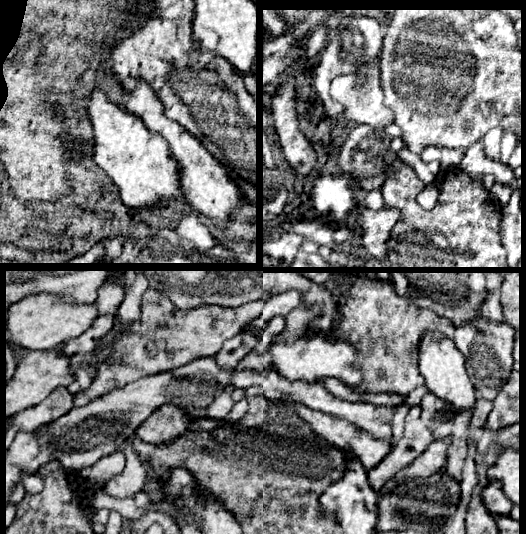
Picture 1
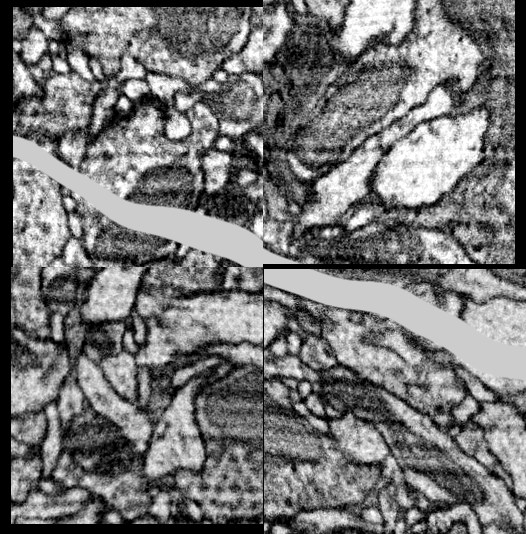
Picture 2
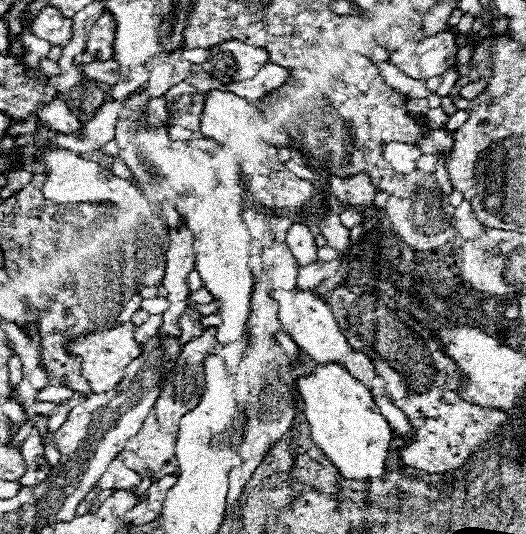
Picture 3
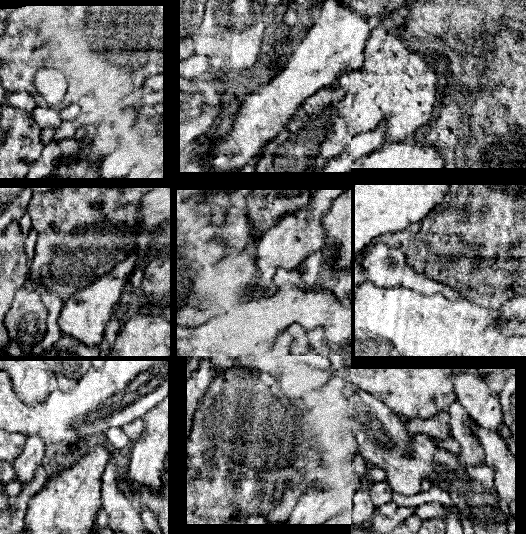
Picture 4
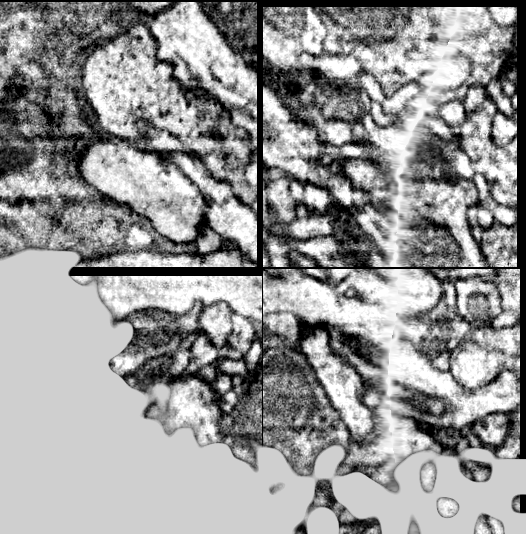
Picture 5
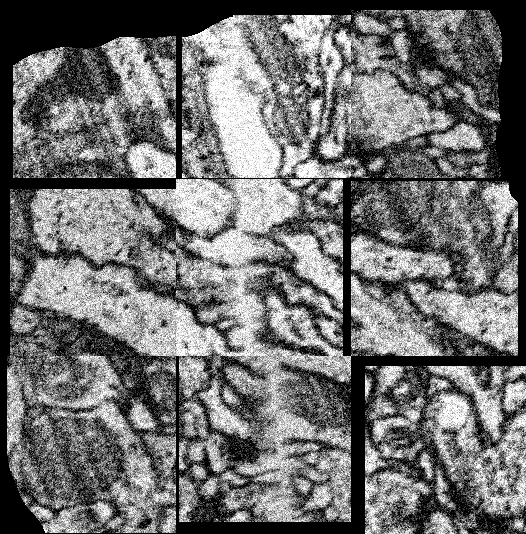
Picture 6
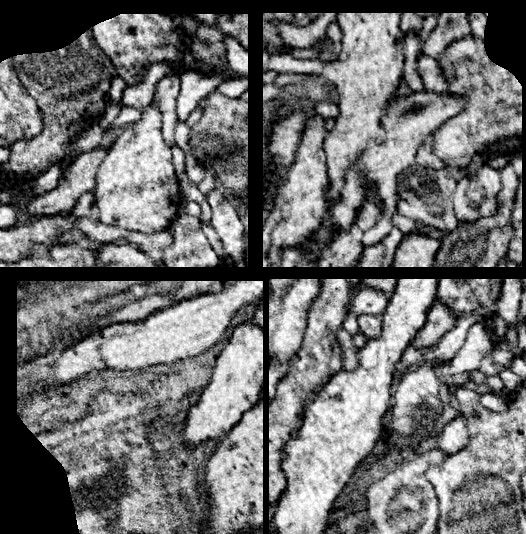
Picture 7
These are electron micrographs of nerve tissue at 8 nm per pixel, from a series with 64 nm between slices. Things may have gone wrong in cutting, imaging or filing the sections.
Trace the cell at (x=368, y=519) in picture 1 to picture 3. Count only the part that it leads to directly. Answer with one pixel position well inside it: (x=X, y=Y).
(x=69, y=178)

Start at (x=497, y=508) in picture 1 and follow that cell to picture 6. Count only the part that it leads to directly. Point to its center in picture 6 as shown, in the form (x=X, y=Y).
(x=517, y=394)

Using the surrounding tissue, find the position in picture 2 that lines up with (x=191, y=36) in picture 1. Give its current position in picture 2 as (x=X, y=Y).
(x=418, y=17)

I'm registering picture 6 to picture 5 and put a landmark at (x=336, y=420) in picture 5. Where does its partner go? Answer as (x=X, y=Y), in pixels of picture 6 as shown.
(x=439, y=248)

